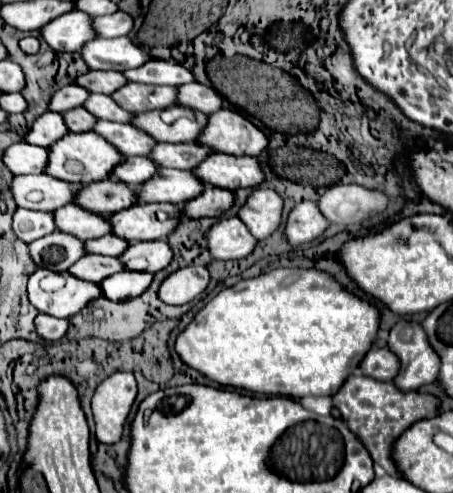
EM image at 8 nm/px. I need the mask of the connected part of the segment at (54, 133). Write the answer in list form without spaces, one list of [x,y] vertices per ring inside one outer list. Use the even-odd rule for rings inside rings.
[[[47,112],[47,114],[41,114],[31,130],[23,136],[25,142],[35,146],[51,146],[53,142],[57,142],[61,136],[67,134],[67,126],[63,122],[63,116],[57,114],[57,112]]]

